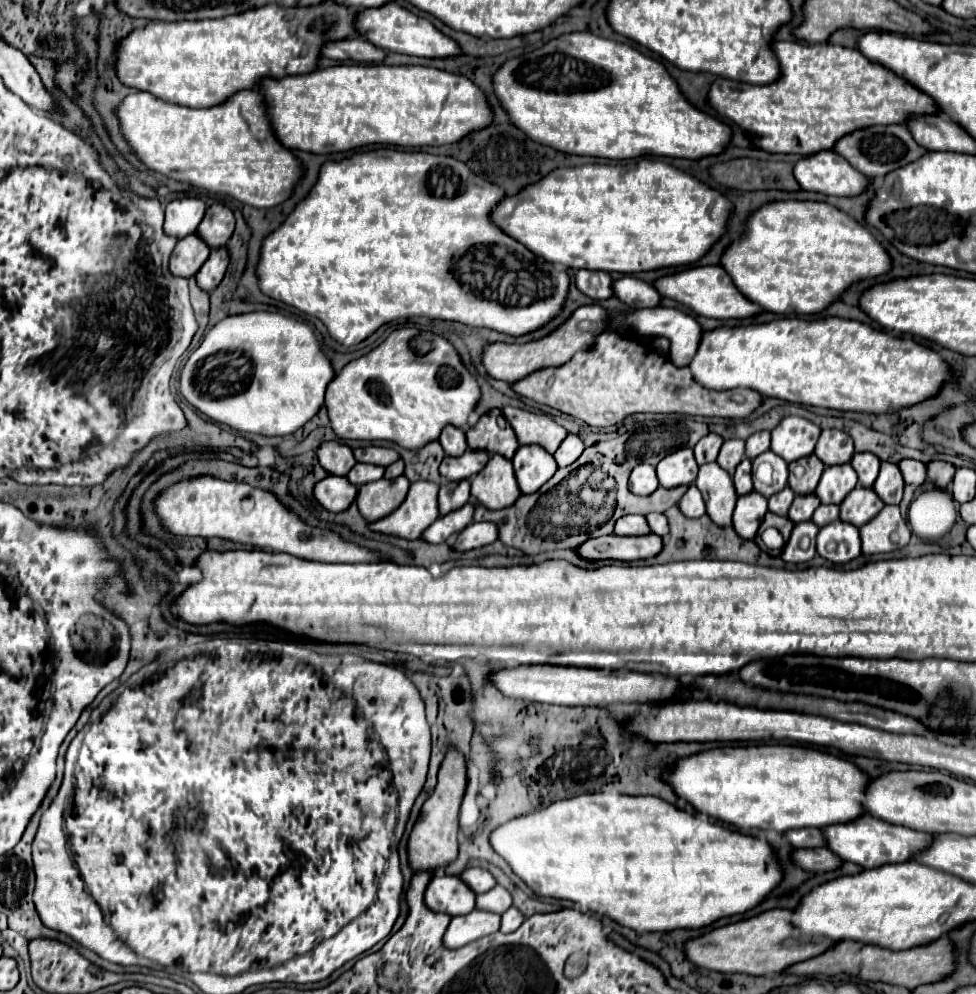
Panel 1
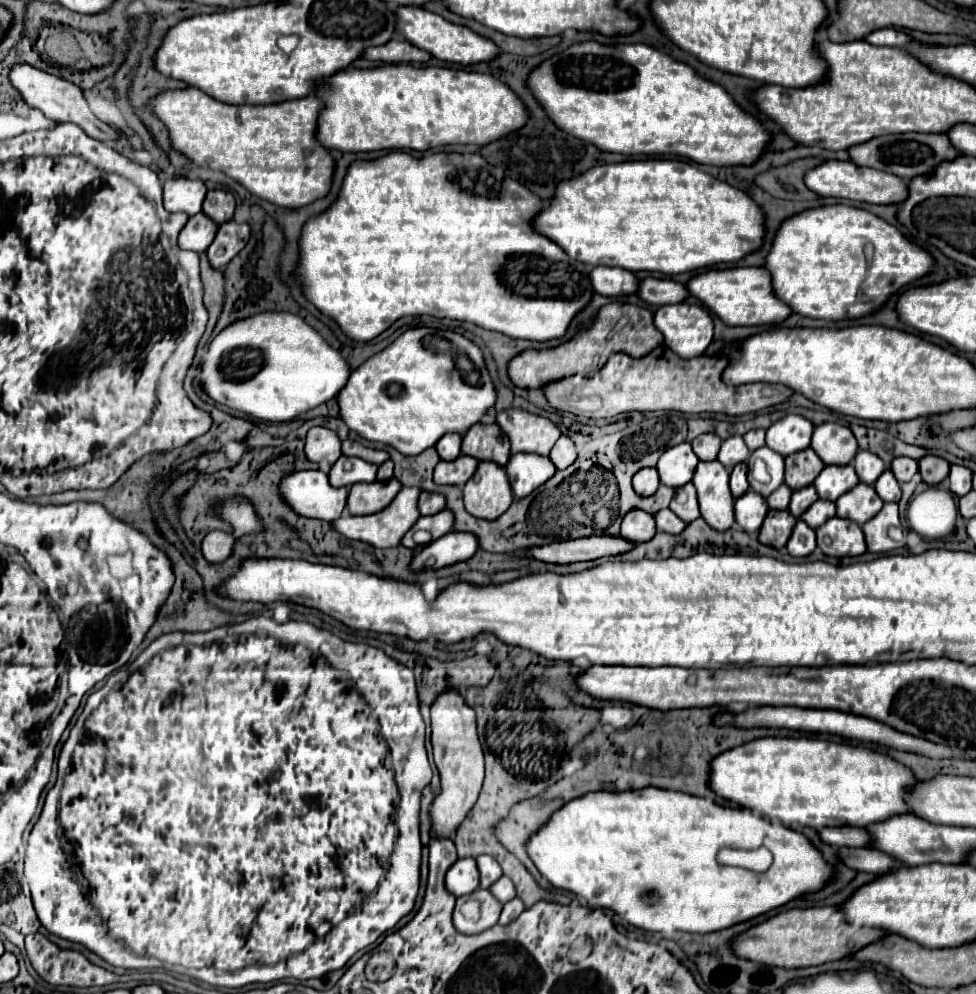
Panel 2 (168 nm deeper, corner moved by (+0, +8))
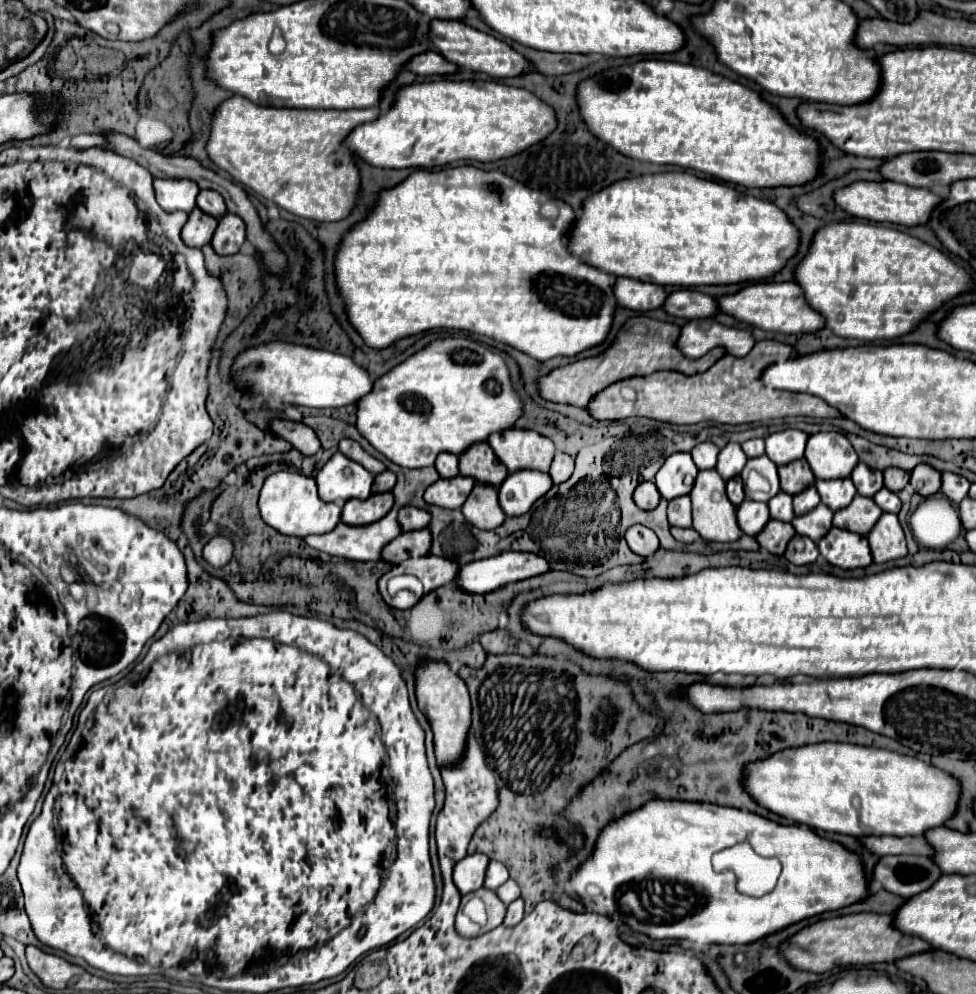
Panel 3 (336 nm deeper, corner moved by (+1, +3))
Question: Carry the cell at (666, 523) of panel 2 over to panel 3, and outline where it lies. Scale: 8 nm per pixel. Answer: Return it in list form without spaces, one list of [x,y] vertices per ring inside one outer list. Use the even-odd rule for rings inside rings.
[[[671,528],[671,536],[683,544],[691,544],[699,538],[699,534],[693,528]]]

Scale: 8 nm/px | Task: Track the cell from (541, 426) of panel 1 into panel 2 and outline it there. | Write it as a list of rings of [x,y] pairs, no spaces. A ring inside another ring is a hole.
[[[508,409],[498,413],[496,423],[510,441],[512,455],[516,453],[536,453],[548,455],[558,437],[560,429],[546,417],[532,415],[522,409]]]

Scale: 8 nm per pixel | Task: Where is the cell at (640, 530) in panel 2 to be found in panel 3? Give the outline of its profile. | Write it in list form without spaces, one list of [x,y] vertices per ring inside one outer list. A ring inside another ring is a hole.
[[[635,524],[631,526],[627,532],[625,532],[625,540],[629,544],[629,548],[639,554],[639,556],[653,556],[655,550],[659,548],[659,540],[655,536],[653,530],[641,526],[641,524]]]

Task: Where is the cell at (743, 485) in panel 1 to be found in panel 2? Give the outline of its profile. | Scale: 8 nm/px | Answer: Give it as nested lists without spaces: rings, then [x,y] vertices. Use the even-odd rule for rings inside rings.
[[[738,463],[734,469],[732,469],[732,475],[730,475],[730,489],[732,489],[732,497],[738,499],[740,495],[744,495],[748,491],[748,465],[746,463]]]

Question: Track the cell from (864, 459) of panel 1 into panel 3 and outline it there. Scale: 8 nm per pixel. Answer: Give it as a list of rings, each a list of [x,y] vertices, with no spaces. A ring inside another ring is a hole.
[[[859,462],[853,472],[851,472],[851,480],[857,488],[857,492],[861,496],[875,496],[875,492],[879,492],[883,488],[883,472],[881,470],[873,470],[867,464]]]

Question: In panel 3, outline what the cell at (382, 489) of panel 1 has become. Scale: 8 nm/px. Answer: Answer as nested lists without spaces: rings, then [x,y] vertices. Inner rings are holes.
[[[391,492],[371,494],[367,500],[351,498],[343,506],[341,522],[349,524],[349,526],[365,526],[365,524],[381,520],[391,508],[393,508]]]

